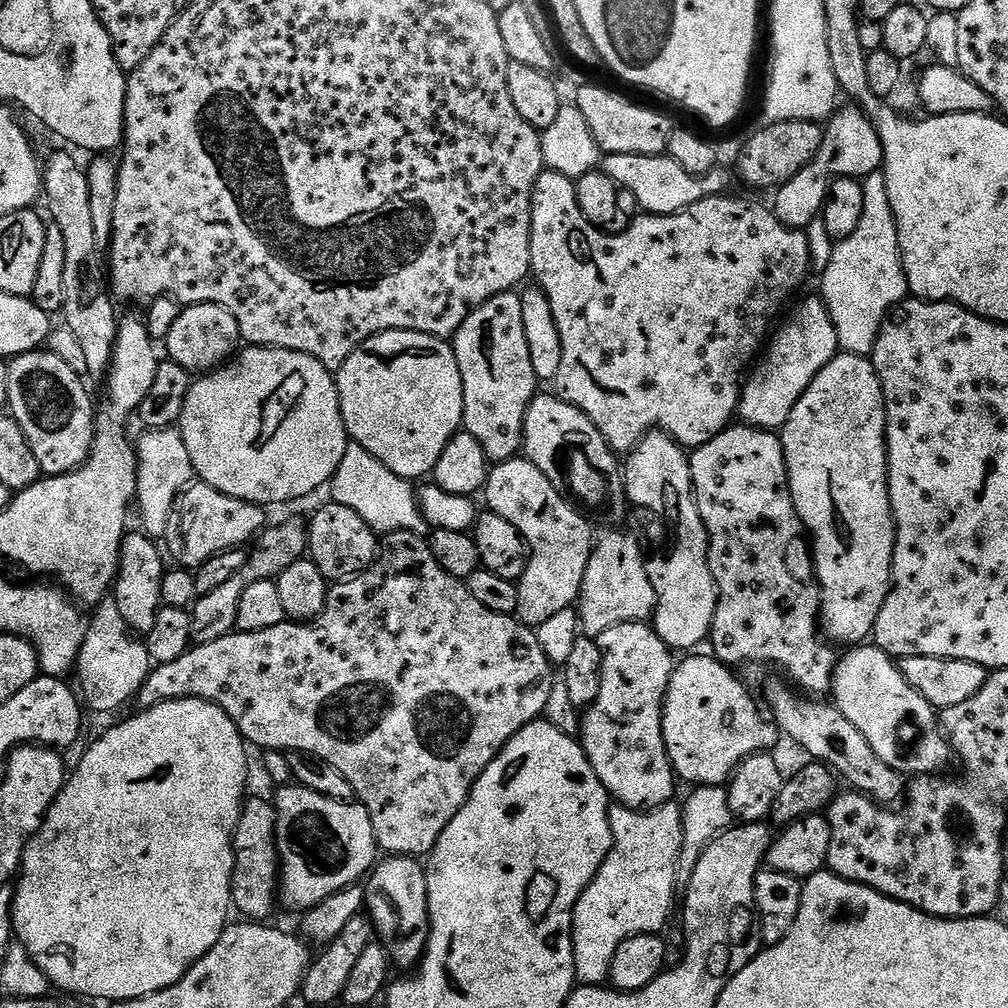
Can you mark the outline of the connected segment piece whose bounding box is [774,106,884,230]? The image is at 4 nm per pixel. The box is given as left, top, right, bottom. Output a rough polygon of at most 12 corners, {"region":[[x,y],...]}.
{"region":[[858,106],[837,107],[818,154],[775,189],[787,228],[808,230],[828,188],[879,173],[884,147]]}

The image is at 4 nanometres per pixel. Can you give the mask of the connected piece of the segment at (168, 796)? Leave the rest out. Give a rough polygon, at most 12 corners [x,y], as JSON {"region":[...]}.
{"region":[[210,700],[88,744],[12,931],[141,1000],[216,945],[249,751]]}

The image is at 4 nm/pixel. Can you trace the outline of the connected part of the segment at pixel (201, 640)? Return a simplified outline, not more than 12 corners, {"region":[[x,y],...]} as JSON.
{"region":[[305,521],[265,527],[244,565],[190,609],[192,638],[236,628],[244,587],[282,575],[305,555]]}

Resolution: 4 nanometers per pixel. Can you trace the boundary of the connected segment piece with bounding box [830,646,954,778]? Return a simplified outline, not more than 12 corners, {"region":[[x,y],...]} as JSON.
{"region":[[875,646],[845,652],[836,709],[908,778],[954,753],[937,709]]}

